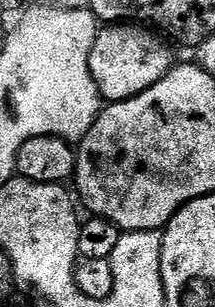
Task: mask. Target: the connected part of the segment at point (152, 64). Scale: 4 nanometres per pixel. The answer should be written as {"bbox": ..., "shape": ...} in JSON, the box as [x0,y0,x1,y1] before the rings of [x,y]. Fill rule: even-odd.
{"bbox":[89,23,173,103],"shape":[[[115,23],[110,27],[103,27],[103,30],[100,28],[95,34],[93,51],[89,55],[89,71],[97,83],[100,97],[104,102],[114,103],[127,101],[131,97],[141,95],[147,89],[152,89],[173,67],[170,48],[172,49],[172,46],[158,32],[138,23]]]}

